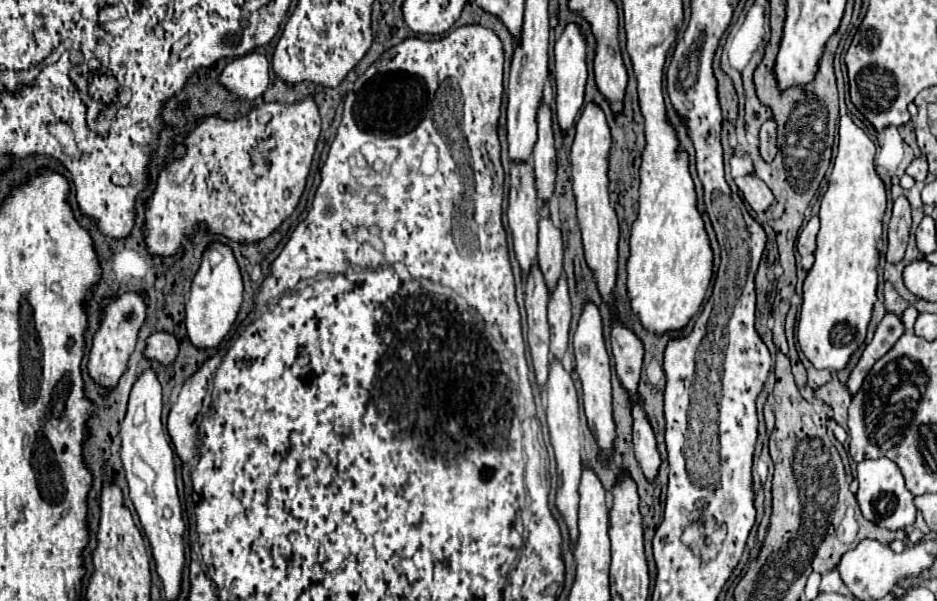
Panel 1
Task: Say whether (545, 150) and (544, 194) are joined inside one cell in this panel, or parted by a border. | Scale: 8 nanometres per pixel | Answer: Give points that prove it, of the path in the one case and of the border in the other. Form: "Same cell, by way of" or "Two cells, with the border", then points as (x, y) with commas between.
Same cell, by way of (546, 172)

